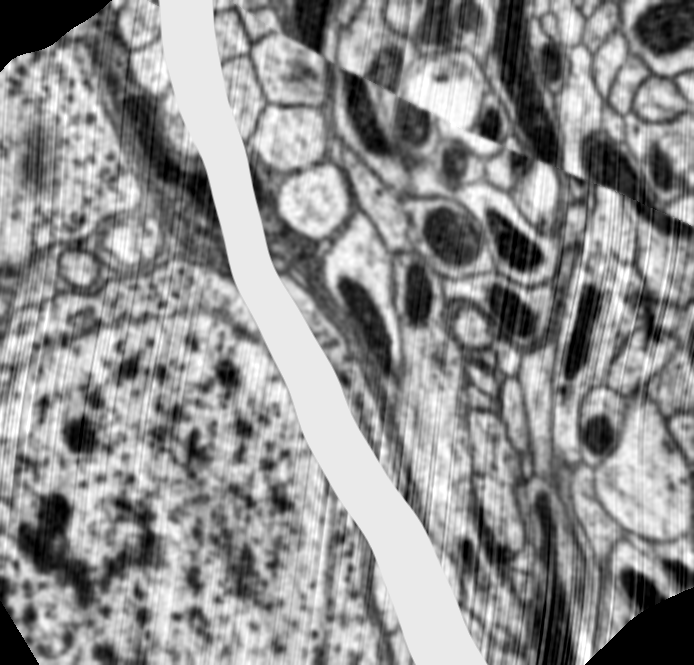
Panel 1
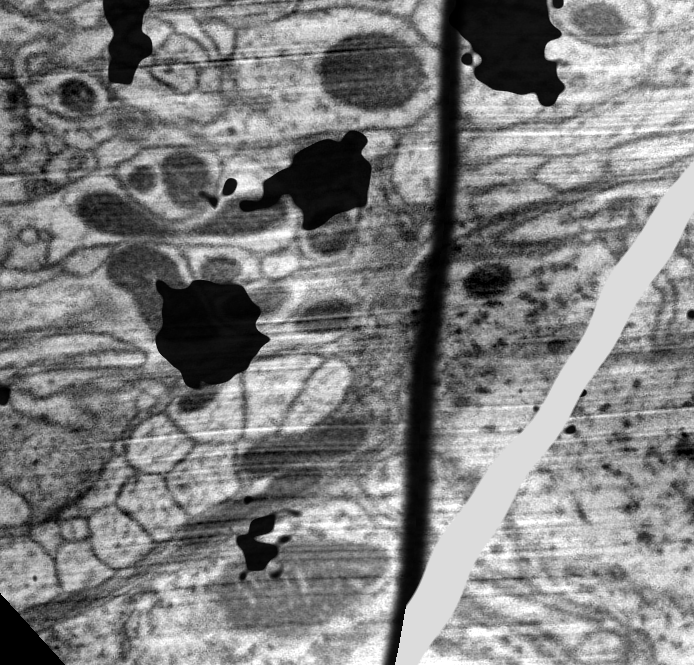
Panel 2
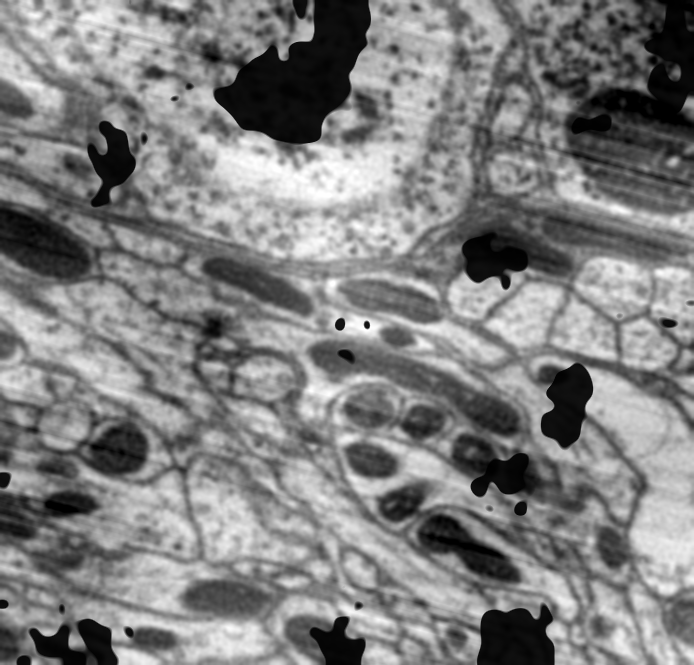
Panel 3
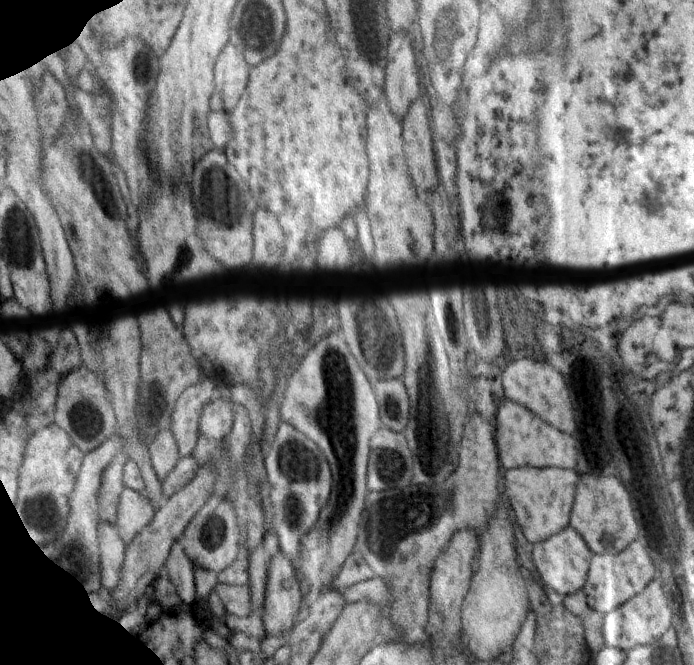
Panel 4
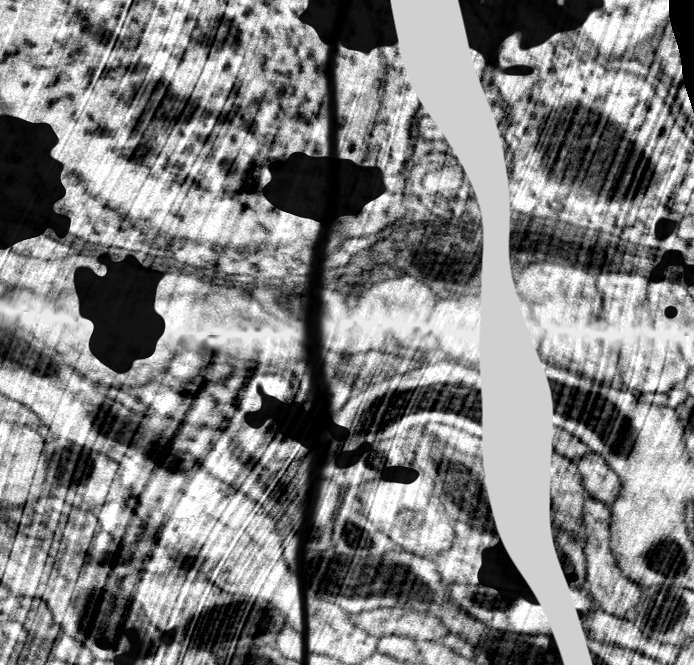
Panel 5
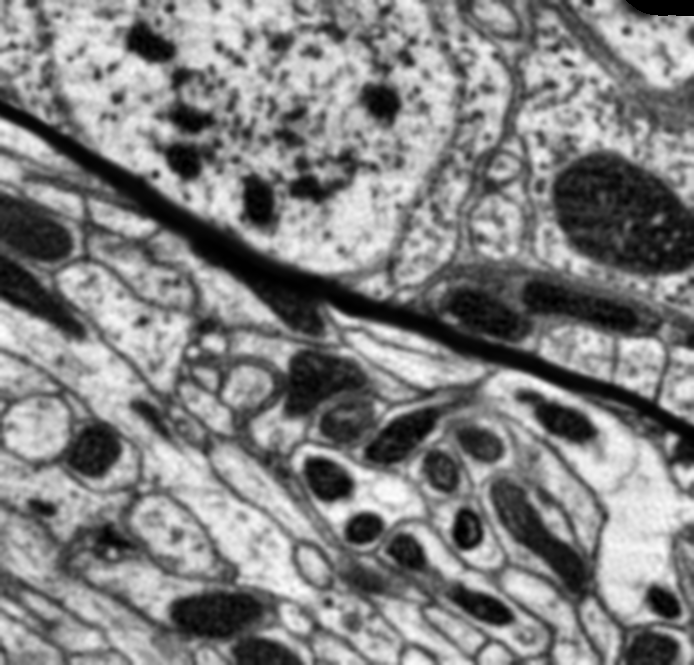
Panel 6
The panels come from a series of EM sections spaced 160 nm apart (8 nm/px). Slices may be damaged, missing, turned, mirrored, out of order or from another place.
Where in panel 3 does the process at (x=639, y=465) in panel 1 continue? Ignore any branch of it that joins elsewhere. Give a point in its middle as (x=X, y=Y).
(x=67, y=426)

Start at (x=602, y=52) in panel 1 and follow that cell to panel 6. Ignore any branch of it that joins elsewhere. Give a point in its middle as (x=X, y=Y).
(x=330, y=649)

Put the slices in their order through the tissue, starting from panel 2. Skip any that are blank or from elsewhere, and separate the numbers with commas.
2, 4, 3, 6, 5, 1

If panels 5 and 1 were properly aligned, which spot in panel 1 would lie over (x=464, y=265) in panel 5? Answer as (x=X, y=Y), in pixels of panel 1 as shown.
(x=204, y=187)

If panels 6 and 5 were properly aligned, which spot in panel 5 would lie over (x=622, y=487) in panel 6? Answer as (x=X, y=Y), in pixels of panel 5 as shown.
(x=636, y=460)

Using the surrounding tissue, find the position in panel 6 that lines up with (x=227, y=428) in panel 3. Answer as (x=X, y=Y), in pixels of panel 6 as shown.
(x=196, y=444)

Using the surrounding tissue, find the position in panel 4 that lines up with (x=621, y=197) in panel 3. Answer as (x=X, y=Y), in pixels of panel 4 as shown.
(x=686, y=472)

